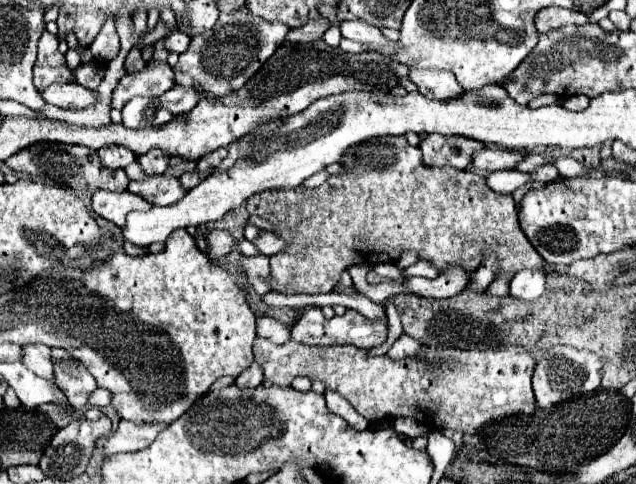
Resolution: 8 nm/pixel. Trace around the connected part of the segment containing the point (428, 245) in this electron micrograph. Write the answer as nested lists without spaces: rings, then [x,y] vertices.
[[[389,136],[369,140],[351,148],[343,160],[345,170],[331,176],[319,188],[297,186],[291,190],[265,190],[247,200],[247,212],[267,218],[275,226],[275,234],[287,240],[287,250],[271,256],[271,288],[283,294],[321,294],[337,286],[339,276],[351,264],[395,262],[405,250],[413,250],[419,258],[433,262],[439,270],[459,264],[475,270],[485,250],[495,250],[499,258],[501,278],[513,278],[521,268],[547,270],[545,260],[523,234],[517,218],[513,196],[495,194],[487,188],[485,178],[469,170],[429,168],[421,164],[421,152],[411,146],[405,136]]]

